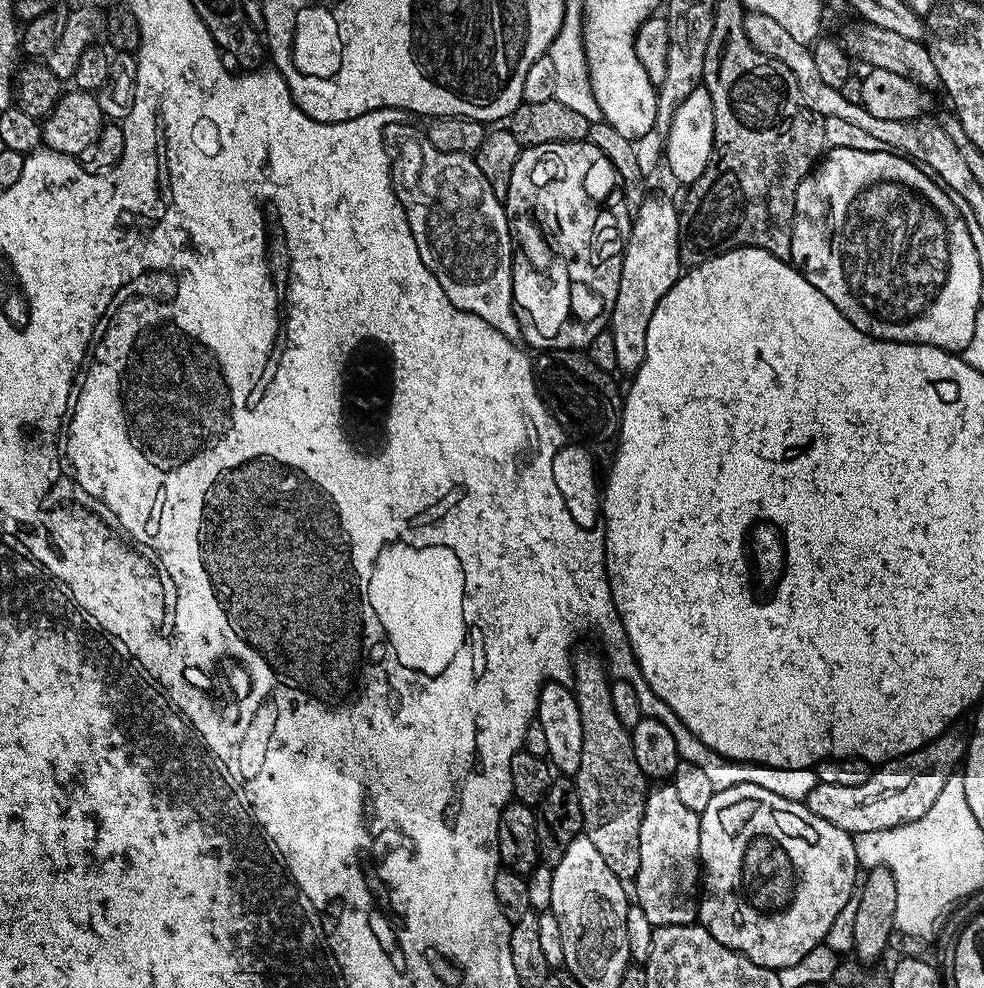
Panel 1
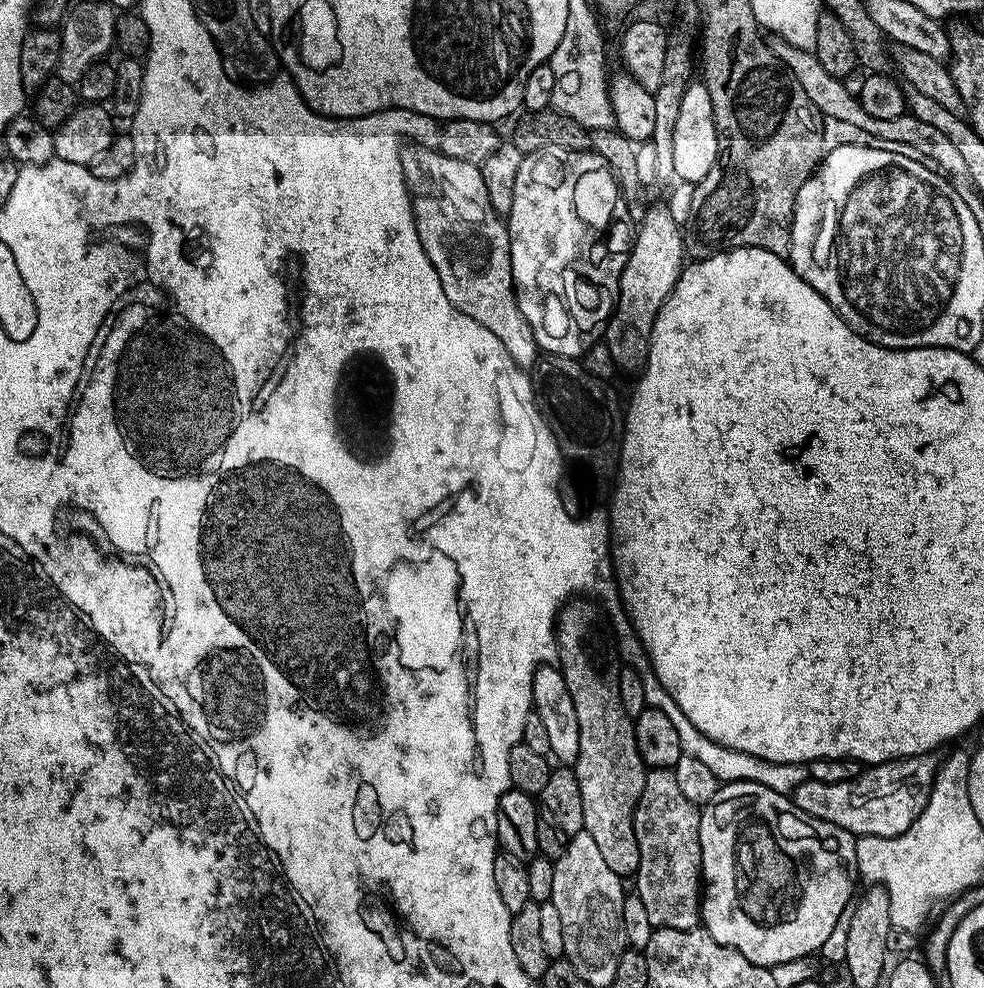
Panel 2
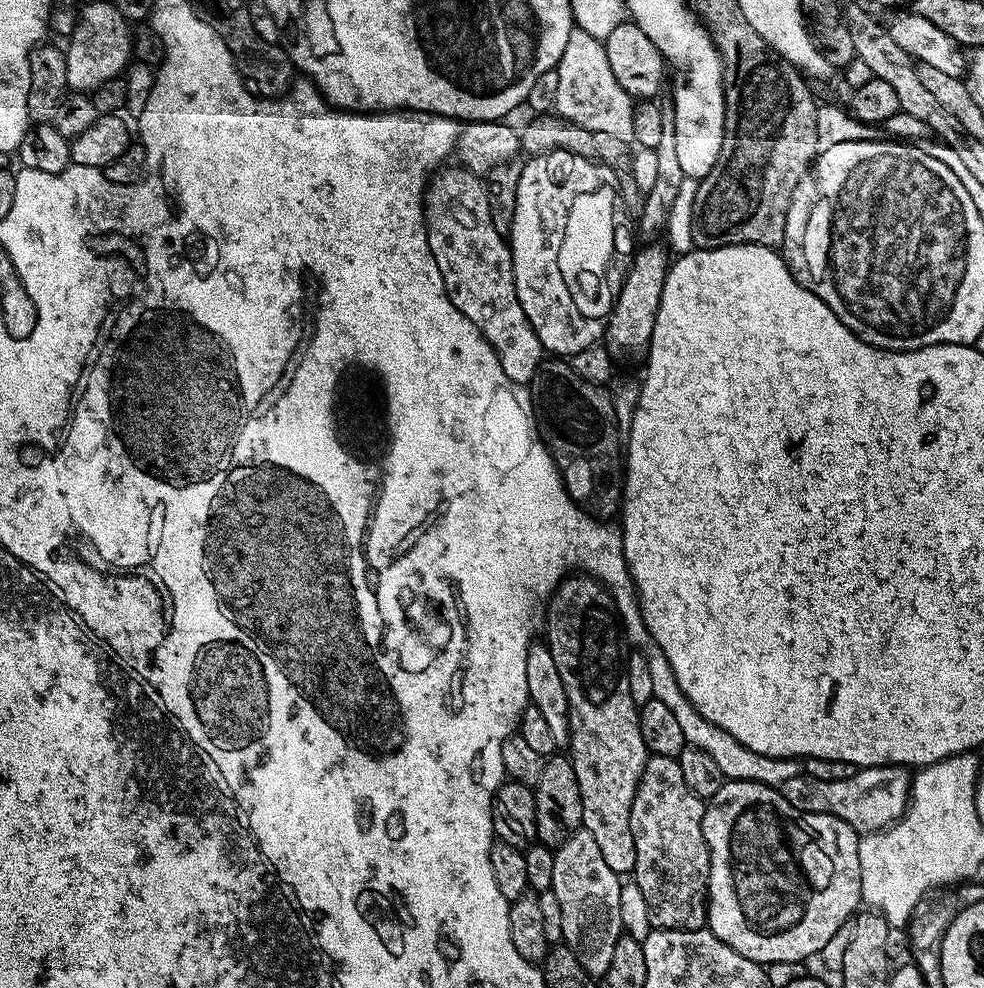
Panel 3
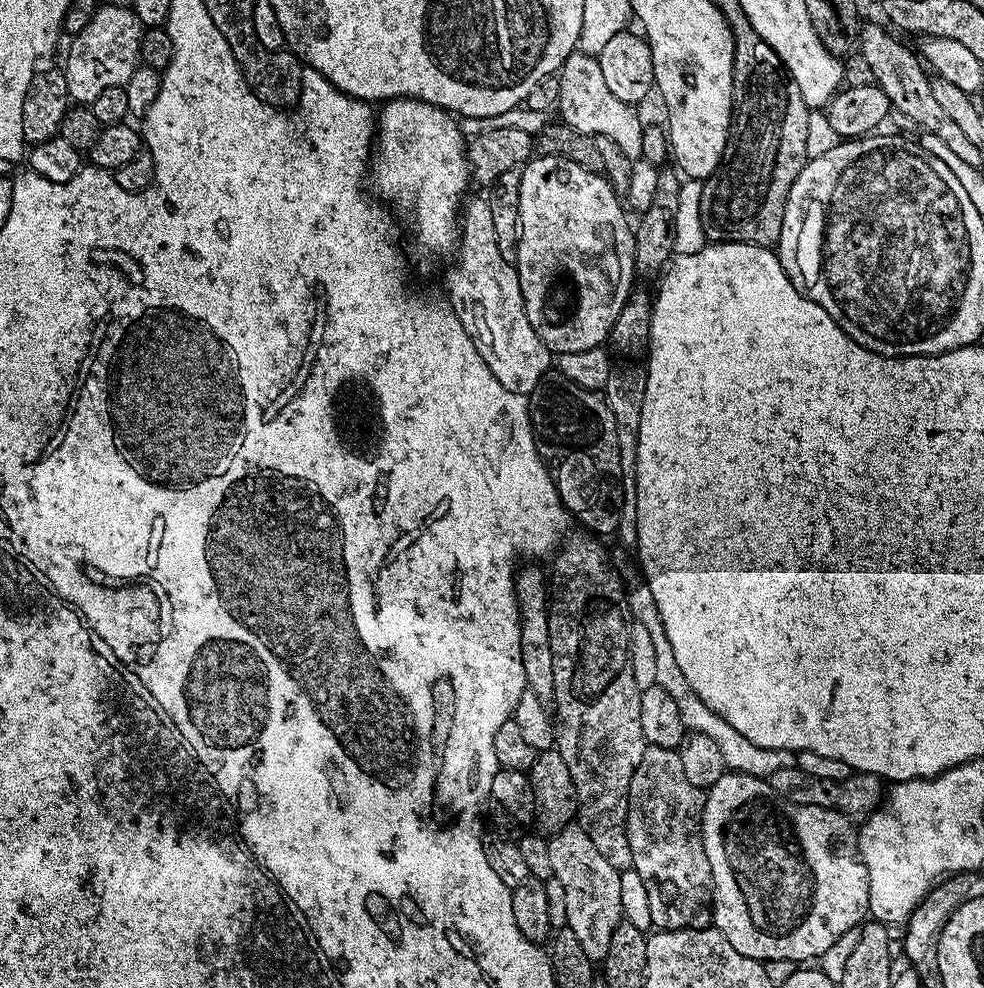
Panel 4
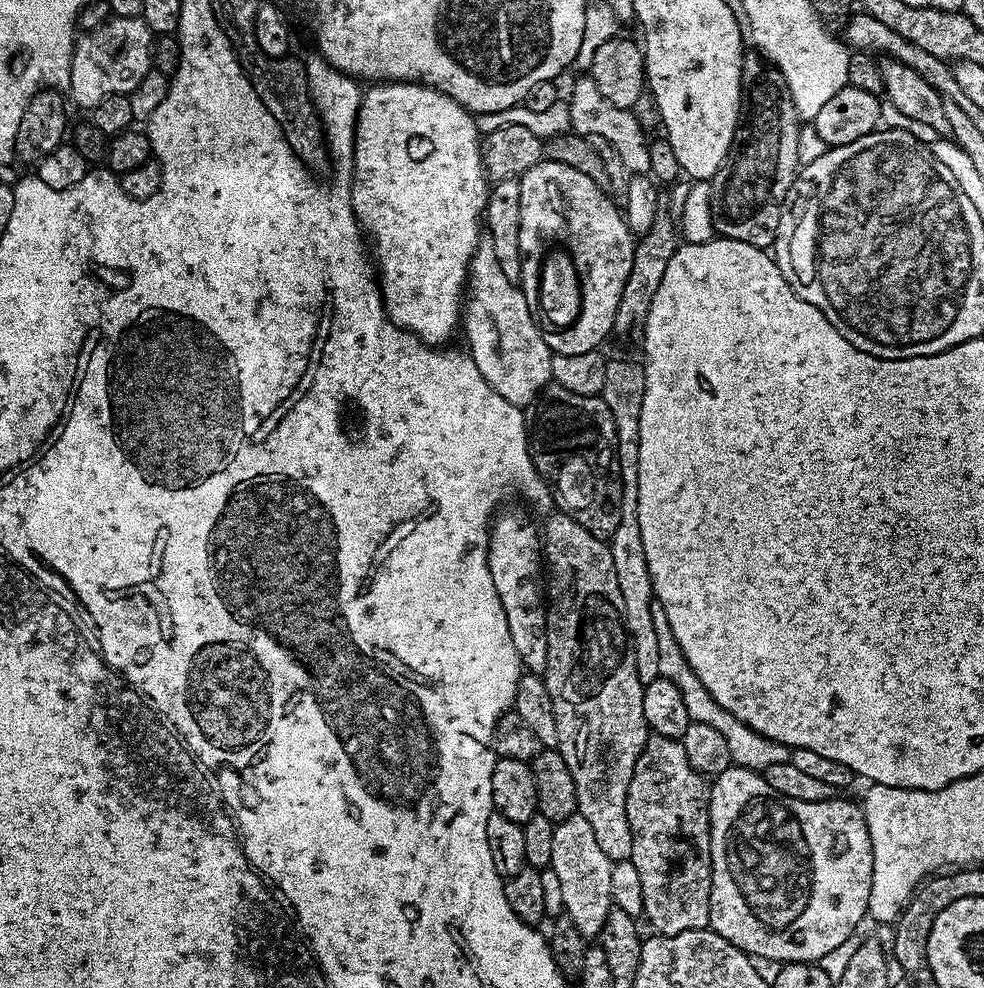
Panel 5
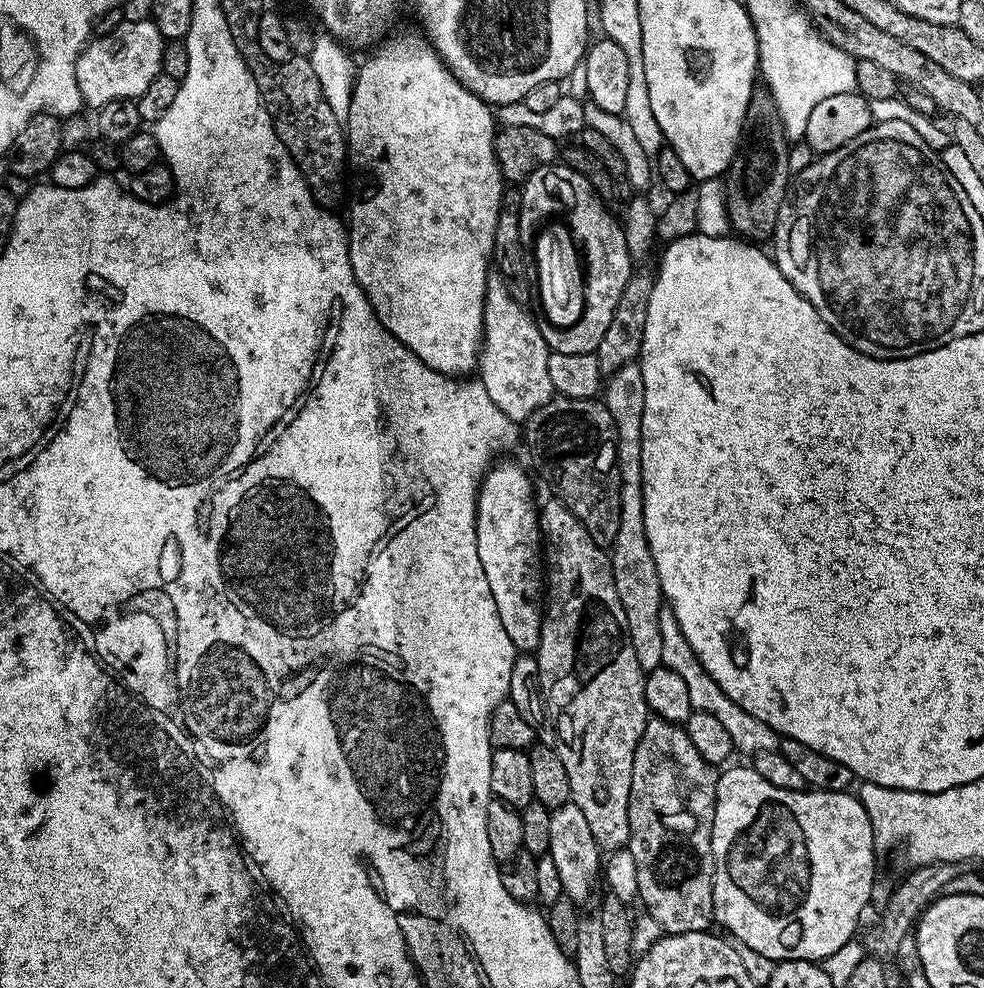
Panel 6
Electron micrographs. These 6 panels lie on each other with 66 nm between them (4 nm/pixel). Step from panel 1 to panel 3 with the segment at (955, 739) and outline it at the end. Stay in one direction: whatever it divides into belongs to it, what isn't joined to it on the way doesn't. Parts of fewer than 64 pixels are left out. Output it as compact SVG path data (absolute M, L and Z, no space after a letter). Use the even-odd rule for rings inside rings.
M887 764L881 768L862 768L850 778L827 780L801 774L782 782L778 789L782 798L798 812L830 814L842 818L858 834L879 832L895 824L904 814L912 794L913 773L907 767Z

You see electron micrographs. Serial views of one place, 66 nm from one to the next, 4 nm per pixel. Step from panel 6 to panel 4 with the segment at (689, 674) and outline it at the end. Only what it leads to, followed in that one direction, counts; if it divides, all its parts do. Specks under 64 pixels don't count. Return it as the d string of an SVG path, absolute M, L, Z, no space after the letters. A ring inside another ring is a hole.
M629 591L627 593L628 606L635 623L642 625L649 632L650 638L654 638L656 684L662 690L666 690L666 694L670 694L670 698L674 698L674 702L678 702L678 710L682 714L685 729L688 732L706 734L706 738L712 739L718 745L718 750L722 750L722 758L727 771L741 772L743 776L757 776L760 780L767 780L770 774L775 774L778 770L790 770L796 767L797 753L790 750L770 750L762 746L754 746L754 742L750 742L750 738L745 738L739 730L734 730L734 726L730 726L730 722L726 722L726 718L722 718L722 714L714 714L714 710L710 710L710 706L706 706L706 702L702 702L702 698L698 698L698 694L694 692L690 682L686 682L685 675L678 667L678 661L674 658L674 650L670 647L670 640L666 638L666 632L658 618L651 596L643 591L640 592Z

